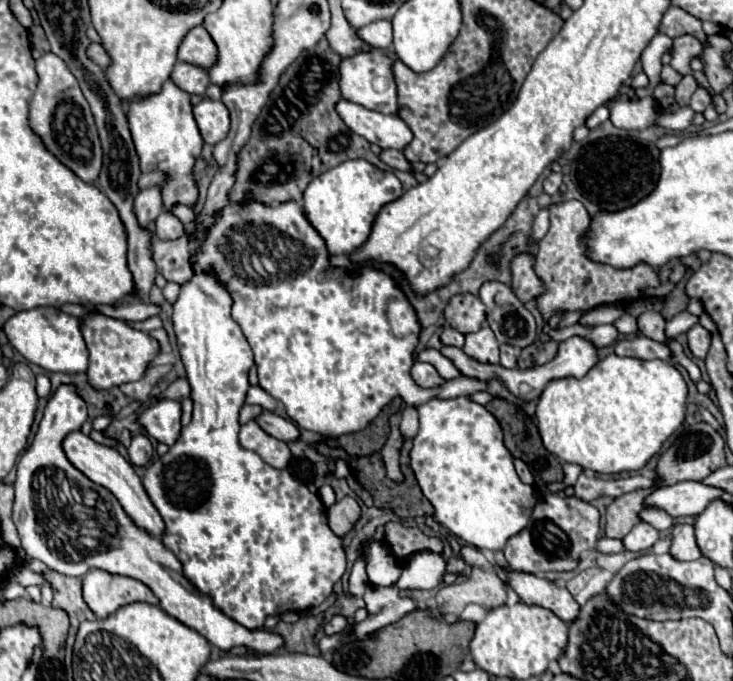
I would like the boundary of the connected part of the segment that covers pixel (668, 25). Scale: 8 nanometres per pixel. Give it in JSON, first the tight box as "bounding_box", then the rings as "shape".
{"bounding_box":[658,8,708,46],"shape":[[[668,8],[666,14],[662,16],[660,20],[660,26],[658,26],[658,32],[670,36],[670,38],[678,38],[678,36],[686,36],[686,34],[692,34],[694,38],[698,38],[698,42],[702,46],[708,46],[708,40],[706,40],[706,34],[702,30],[702,22],[694,16],[690,16],[688,12],[684,12],[682,8]]]}

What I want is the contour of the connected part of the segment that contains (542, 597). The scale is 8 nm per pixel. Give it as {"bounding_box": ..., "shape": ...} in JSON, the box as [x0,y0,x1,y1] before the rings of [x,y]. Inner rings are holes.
{"bounding_box":[508,572,580,624],"shape":[[[510,572],[508,586],[512,586],[526,604],[548,608],[566,624],[578,618],[580,606],[574,596],[566,588],[558,588],[550,580],[542,580],[526,572]]]}

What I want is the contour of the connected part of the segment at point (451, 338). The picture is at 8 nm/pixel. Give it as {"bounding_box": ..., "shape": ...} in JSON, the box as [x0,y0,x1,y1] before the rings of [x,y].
{"bounding_box":[440,328,464,348],"shape":[[[444,328],[444,332],[442,332],[442,336],[440,336],[440,340],[442,340],[442,344],[450,344],[450,346],[458,346],[458,348],[462,348],[464,346],[464,336],[458,332],[458,330],[454,330],[454,328]]]}

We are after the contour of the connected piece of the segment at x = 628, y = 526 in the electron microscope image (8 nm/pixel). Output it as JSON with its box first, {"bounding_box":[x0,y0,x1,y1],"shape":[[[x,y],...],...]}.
{"bounding_box":[606,490,644,538],"shape":[[[644,490],[618,496],[606,510],[606,536],[624,538],[638,524],[638,512],[644,508],[644,498]]]}

